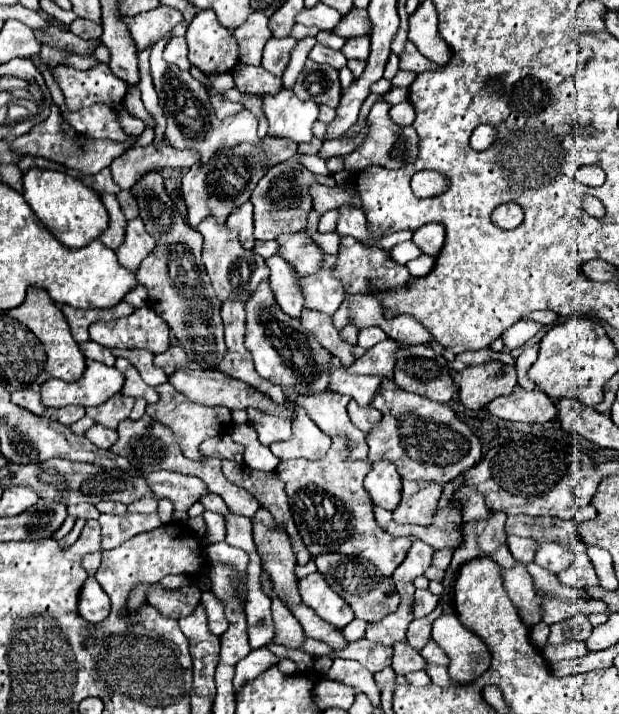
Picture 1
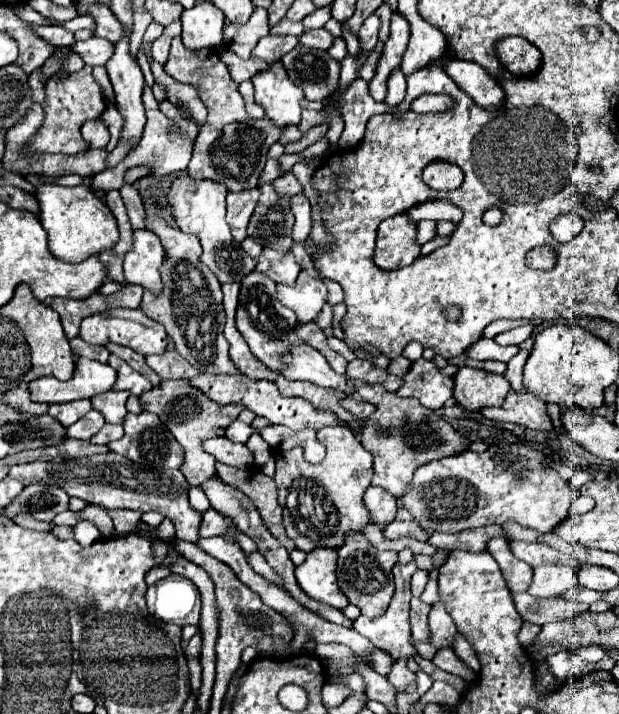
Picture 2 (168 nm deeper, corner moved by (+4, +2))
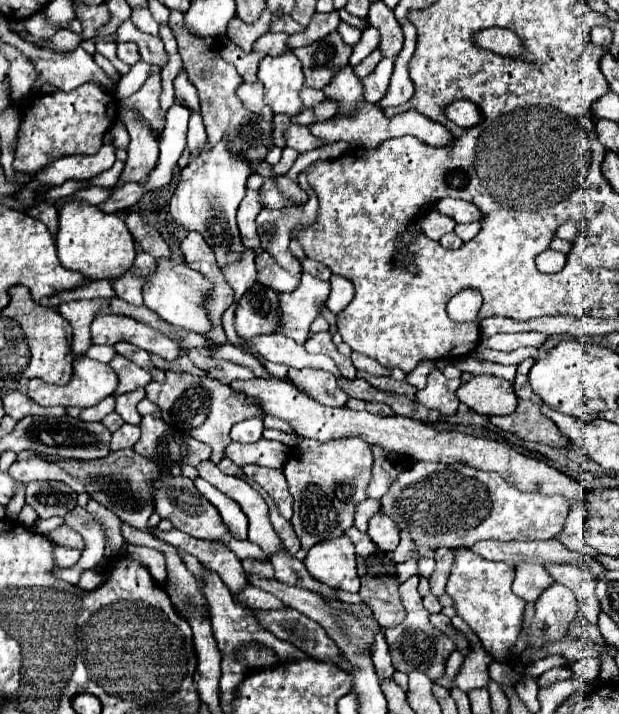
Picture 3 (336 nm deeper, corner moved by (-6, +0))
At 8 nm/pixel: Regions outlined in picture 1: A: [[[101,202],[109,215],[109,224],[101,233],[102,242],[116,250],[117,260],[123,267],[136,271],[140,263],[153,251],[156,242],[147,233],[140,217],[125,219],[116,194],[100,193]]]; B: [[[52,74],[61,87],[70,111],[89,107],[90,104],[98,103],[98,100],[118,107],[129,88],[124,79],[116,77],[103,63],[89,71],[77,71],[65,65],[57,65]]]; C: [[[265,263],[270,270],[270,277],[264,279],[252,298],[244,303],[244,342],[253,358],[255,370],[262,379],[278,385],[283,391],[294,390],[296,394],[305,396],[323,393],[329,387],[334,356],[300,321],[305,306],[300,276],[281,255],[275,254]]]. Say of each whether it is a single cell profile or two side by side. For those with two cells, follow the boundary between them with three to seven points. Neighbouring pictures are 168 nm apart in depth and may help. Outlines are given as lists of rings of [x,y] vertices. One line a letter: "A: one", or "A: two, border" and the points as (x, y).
A: two, border (127, 219), (123, 238), (116, 250)
B: one
C: two, border (268, 279), (267, 282), (273, 303), (290, 317), (299, 319)

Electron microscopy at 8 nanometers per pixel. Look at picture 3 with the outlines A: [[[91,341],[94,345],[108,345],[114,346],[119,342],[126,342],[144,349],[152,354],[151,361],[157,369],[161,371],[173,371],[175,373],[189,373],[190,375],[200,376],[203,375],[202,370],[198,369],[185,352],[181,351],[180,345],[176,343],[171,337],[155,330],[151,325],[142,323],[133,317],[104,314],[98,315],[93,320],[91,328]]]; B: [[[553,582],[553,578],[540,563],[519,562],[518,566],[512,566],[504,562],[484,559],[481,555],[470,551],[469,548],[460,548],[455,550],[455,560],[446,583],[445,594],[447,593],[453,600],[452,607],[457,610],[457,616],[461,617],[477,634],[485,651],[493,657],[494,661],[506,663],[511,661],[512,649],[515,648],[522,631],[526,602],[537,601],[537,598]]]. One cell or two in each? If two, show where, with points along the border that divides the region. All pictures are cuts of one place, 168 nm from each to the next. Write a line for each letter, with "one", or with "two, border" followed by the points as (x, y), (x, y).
A: two, border (181, 351), (171, 360), (152, 354)
B: two, border (515, 566), (511, 589), (526, 601)

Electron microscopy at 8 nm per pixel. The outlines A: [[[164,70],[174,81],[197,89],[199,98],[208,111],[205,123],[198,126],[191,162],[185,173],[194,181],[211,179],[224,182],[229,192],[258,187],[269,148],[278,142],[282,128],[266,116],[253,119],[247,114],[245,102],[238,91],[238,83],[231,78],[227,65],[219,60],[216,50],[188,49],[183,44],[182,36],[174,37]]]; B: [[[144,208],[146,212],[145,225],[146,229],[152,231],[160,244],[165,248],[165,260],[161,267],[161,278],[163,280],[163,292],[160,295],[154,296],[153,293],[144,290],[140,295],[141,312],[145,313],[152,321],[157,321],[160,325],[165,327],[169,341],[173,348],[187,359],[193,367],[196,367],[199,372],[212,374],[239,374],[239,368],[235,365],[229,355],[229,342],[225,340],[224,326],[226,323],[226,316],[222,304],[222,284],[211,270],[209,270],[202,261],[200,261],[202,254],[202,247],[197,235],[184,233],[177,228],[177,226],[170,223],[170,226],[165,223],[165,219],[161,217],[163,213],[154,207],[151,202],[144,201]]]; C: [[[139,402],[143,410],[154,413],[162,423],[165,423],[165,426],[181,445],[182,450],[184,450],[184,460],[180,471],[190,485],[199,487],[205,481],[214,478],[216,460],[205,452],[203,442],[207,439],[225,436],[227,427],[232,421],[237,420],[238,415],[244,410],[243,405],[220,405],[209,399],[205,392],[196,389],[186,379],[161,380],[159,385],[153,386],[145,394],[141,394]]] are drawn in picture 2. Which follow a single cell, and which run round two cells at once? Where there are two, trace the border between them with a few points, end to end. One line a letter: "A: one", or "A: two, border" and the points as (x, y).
A: one
B: one
C: one

